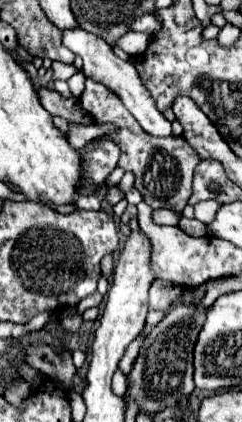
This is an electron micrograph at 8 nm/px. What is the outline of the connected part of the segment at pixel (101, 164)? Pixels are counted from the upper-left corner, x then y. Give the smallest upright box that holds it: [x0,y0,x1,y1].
[82,139,120,189]

